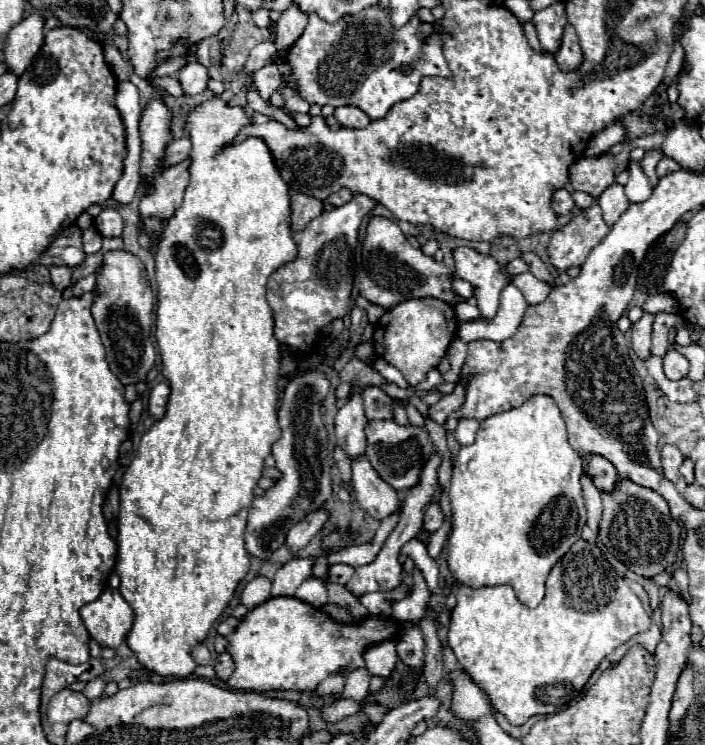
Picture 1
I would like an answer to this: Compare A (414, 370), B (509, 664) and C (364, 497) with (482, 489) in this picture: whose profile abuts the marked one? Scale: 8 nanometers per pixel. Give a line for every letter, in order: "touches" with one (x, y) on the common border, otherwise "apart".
A: apart
B: touches (514, 590)
C: apart

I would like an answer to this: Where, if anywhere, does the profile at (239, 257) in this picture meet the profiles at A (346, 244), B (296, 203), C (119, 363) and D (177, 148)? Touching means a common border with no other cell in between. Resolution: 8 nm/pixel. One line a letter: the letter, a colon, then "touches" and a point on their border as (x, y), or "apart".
A: touches (266, 284)
B: touches (290, 212)
C: touches (152, 334)
D: touches (191, 145)

